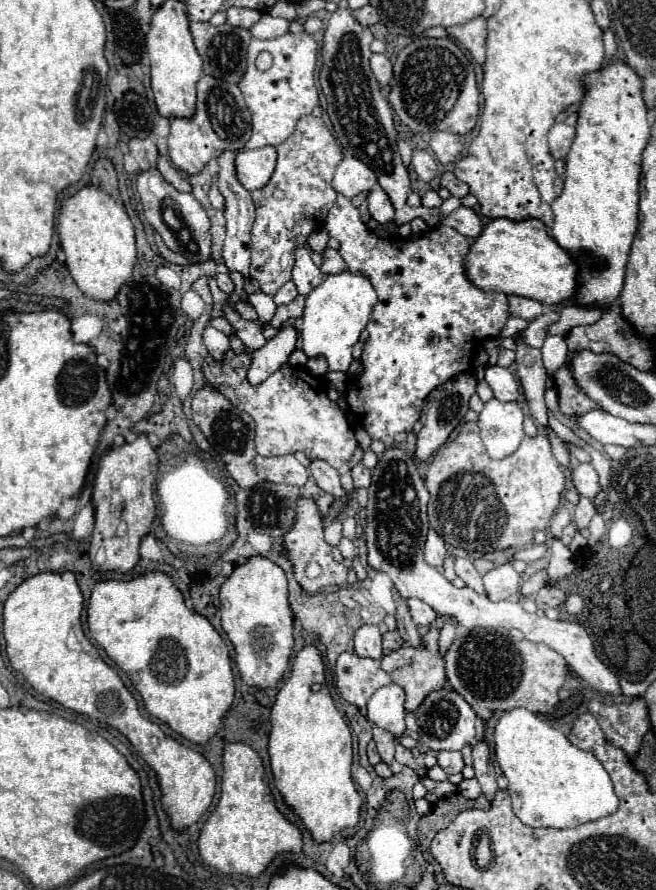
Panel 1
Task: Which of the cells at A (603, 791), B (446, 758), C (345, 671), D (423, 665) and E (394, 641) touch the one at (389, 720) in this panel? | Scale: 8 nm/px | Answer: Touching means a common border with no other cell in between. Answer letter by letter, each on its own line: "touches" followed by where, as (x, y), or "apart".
A: apart
B: apart
C: touches (376, 690)
D: touches (404, 693)
E: apart

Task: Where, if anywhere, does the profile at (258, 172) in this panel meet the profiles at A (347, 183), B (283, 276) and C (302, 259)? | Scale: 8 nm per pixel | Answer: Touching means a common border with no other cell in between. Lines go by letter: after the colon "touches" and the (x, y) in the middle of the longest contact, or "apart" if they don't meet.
A: apart
B: touches (272, 172)
C: apart

